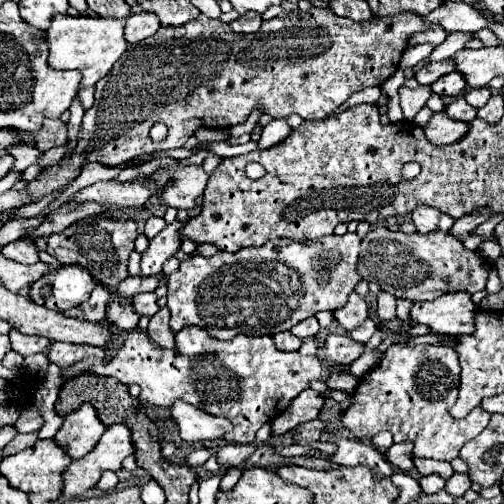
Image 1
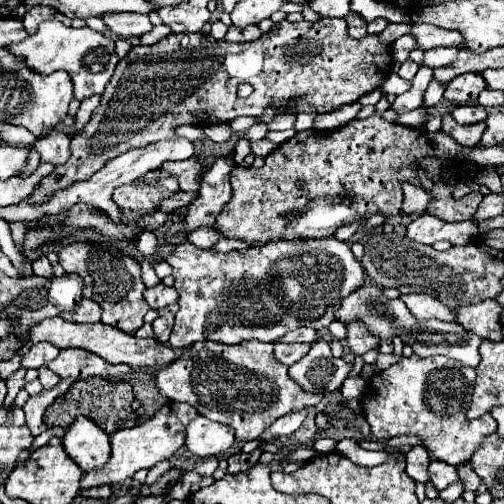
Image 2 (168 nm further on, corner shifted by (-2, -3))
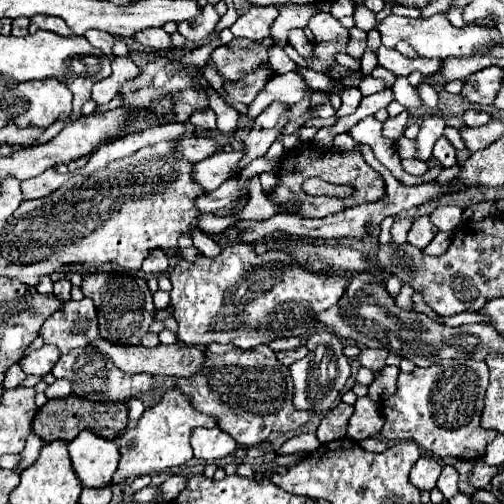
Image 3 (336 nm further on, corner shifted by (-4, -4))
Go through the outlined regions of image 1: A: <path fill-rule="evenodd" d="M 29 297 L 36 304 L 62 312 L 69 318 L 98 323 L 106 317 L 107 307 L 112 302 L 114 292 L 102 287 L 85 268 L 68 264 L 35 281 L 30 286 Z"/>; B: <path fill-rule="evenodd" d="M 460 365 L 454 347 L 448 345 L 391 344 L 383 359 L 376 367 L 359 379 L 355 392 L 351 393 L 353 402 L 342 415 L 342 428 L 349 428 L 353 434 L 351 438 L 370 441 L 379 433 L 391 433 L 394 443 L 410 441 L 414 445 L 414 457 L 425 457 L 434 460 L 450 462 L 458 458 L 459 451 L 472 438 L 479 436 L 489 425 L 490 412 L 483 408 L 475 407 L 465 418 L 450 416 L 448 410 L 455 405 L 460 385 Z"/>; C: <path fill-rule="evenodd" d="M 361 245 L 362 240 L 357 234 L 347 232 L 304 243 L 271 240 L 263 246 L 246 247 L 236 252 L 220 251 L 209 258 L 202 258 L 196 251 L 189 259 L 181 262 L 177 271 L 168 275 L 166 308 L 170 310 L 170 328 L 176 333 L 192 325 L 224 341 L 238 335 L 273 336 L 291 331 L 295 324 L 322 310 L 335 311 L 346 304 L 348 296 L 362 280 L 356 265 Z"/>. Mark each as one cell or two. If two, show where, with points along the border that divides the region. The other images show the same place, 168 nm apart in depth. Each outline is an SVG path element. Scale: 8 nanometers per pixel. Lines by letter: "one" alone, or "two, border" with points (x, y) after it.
A: two, border (100, 286), (96, 287), (85, 301), (69, 307), (64, 313)
B: one
C: one

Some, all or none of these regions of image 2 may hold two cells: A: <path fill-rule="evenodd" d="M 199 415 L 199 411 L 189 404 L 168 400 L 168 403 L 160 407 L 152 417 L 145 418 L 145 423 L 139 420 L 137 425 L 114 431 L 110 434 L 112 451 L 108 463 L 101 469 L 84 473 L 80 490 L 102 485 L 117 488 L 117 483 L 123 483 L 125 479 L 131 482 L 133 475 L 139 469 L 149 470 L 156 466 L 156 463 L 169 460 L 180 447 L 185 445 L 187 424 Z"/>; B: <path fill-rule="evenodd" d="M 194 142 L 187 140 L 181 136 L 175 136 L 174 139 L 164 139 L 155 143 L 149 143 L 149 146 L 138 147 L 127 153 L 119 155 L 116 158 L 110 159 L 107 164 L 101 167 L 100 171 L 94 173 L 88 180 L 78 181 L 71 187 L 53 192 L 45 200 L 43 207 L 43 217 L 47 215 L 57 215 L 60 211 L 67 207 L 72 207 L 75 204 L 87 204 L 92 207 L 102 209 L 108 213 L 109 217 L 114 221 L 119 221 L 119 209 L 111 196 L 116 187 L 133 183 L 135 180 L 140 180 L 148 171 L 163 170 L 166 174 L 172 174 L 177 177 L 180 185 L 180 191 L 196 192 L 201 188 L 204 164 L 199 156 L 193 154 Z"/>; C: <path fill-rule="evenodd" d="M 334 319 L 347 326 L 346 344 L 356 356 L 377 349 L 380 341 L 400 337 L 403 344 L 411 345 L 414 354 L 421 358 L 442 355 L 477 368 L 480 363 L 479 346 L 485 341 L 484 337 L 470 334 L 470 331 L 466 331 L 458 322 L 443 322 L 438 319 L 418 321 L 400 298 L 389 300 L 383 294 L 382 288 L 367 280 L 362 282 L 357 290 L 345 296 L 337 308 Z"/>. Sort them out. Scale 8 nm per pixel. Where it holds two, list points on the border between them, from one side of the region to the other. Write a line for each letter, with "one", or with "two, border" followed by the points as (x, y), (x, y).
A: one
B: two, border (194, 154), (183, 160), (165, 161), (159, 167), (160, 169)
C: two, border (347, 326), (353, 321), (362, 322), (380, 340)

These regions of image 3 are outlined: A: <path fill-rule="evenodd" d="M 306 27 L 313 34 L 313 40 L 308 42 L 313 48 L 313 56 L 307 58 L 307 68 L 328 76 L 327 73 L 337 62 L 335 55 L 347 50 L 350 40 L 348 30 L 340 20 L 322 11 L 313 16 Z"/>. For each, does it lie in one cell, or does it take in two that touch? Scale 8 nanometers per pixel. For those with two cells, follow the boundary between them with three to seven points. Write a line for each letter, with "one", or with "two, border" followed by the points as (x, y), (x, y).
A: one

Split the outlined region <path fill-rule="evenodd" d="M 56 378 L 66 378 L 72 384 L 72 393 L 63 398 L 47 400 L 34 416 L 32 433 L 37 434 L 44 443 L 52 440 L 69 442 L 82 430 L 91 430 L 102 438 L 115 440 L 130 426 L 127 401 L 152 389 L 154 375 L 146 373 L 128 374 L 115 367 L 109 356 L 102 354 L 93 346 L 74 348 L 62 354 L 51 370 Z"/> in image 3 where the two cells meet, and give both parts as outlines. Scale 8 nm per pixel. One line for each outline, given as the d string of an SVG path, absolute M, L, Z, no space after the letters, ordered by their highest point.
M82 346L74 348L62 354L51 370L56 378L66 378L72 384L72 393L95 402L117 401L119 403L128 401L152 389L154 375L146 373L128 374L115 367L109 356L102 354L98 348L93 346Z
M71 393L63 398L47 400L47 404L39 409L34 416L31 428L32 433L37 434L44 440L44 443L52 440L69 442L75 439L82 430L91 430L102 438L115 440L119 434L122 434L130 426L128 414L127 401L121 403L117 401L95 402Z

